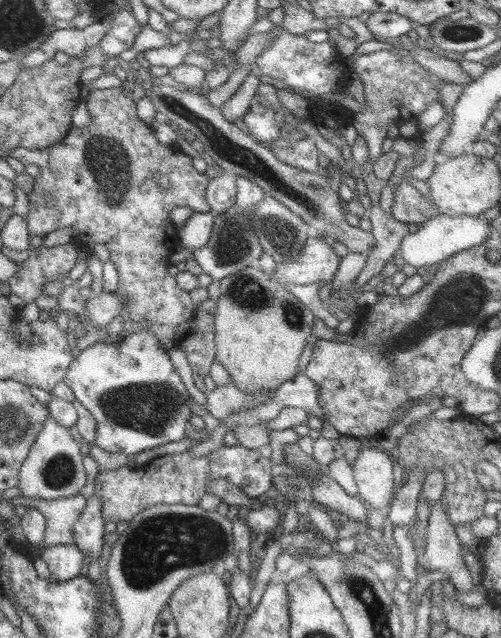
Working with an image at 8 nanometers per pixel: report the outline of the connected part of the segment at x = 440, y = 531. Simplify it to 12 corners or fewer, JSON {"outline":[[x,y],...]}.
{"outline":[[431,504],[416,564],[469,592],[469,569],[449,518]]}

